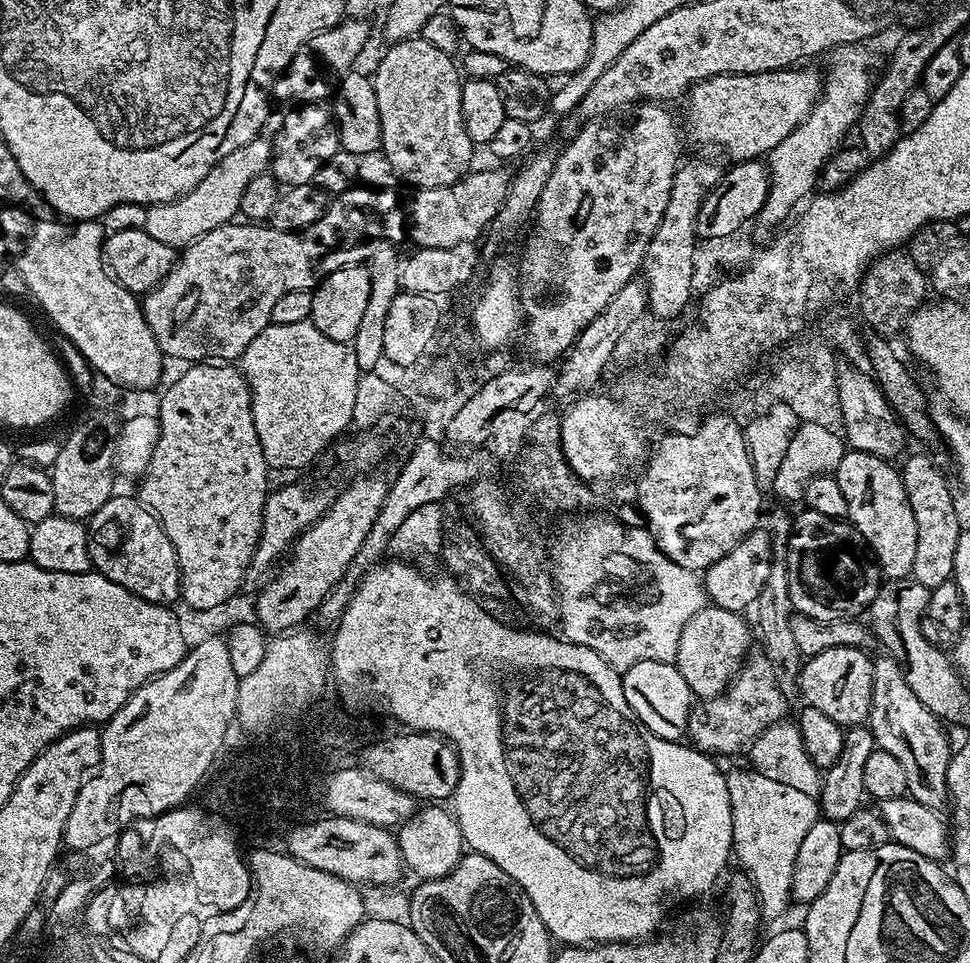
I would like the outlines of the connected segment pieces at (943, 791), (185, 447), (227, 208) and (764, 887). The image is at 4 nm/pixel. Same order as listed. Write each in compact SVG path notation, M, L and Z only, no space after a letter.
M887 654L880 655L872 662L874 686L866 726L872 731L876 747L886 750L886 754L894 754L906 769L907 795L926 807L939 809L939 804L948 800L946 770L952 761L953 745L948 745L945 725L934 713L926 710L914 690L910 690L896 659Z
M196 362L184 373L182 378L169 388L163 389L164 397L160 400L160 437L154 446L154 454L150 458L150 466L144 471L139 481L139 499L145 508L160 521L164 528L166 538L170 538L170 546L174 546L174 554L178 558L178 570L180 571L180 600L194 610L209 610L221 605L228 598L241 591L240 583L244 575L252 568L252 555L256 549L256 543L260 541L260 531L264 521L264 504L268 501L270 485L268 475L270 469L263 457L262 445L258 440L257 431L254 428L254 414L251 412L251 390L239 367L228 362Z
M271 131L261 132L253 140L246 142L246 146L238 146L238 150L226 154L222 162L215 164L210 174L206 174L206 178L202 178L202 182L198 182L198 186L194 186L194 190L190 190L185 196L171 200L169 204L151 205L145 211L148 213L142 221L144 232L150 234L150 238L158 238L158 242L166 242L166 246L183 250L198 238L210 234L210 230L229 223L240 211L247 183L264 174L271 165L272 137Z
M748 768L729 771L726 778L733 853L756 891L761 921L768 924L782 917L788 904L791 905L795 859L807 831L820 818L819 801Z

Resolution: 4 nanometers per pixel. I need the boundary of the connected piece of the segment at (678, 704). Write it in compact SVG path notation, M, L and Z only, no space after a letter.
M638 662L623 669L622 690L626 694L626 702L630 702L630 710L638 714L638 718L655 736L677 742L685 739L688 719L692 717L694 697L690 686L686 686L686 678L682 678L675 663Z

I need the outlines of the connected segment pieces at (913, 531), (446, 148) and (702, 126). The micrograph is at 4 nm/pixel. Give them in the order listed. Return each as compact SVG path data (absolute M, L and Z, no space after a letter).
M848 450L845 451L842 462L838 462L838 470L834 475L838 486L842 486L843 496L846 497L847 519L868 545L881 577L884 580L906 580L911 577L914 566L914 549L918 547L918 525L914 523L914 510L910 510L910 498L900 477L901 469L894 465L896 464L882 457L875 457L874 454Z
M425 38L395 41L384 52L376 73L370 79L374 94L378 98L378 118L382 118L382 142L380 147L384 156L401 181L417 188L441 188L463 180L472 164L474 145L462 118L462 83L458 64L451 60L436 44Z
M793 66L776 72L729 74L696 81L686 93L687 135L689 132L700 144L721 148L732 162L767 157L807 118L820 98L821 81L804 68Z

